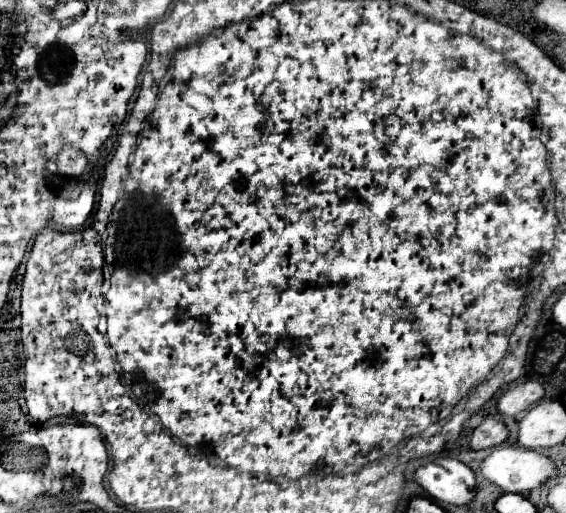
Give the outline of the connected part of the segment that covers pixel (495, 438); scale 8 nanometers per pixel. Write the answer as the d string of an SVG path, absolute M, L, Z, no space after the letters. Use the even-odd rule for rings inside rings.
M488 415L488 417L484 419L484 423L482 423L480 427L476 427L476 431L474 431L474 435L472 435L472 449L474 449L474 451L480 451L480 449L498 447L498 445L502 445L504 441L508 441L508 435L510 435L510 433L508 433L506 425L504 425L500 419Z

